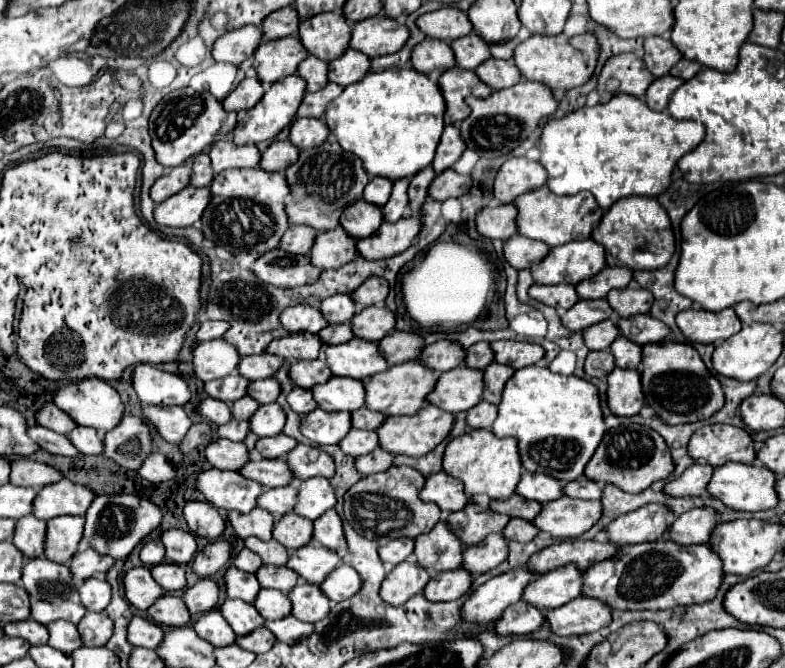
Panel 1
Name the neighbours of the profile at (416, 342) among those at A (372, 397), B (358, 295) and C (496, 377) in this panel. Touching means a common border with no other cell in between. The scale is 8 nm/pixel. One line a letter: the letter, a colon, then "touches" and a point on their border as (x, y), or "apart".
A: touches (404, 362)
B: apart
C: apart

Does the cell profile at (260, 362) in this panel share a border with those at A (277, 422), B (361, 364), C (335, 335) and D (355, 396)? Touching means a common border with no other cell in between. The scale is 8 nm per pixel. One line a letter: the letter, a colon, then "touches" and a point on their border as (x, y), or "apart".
A: apart
B: apart
C: apart
D: apart

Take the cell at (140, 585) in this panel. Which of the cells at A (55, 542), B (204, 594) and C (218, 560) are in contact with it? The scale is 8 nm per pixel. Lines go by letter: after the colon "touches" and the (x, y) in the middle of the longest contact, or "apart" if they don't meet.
A: apart
B: apart
C: apart

